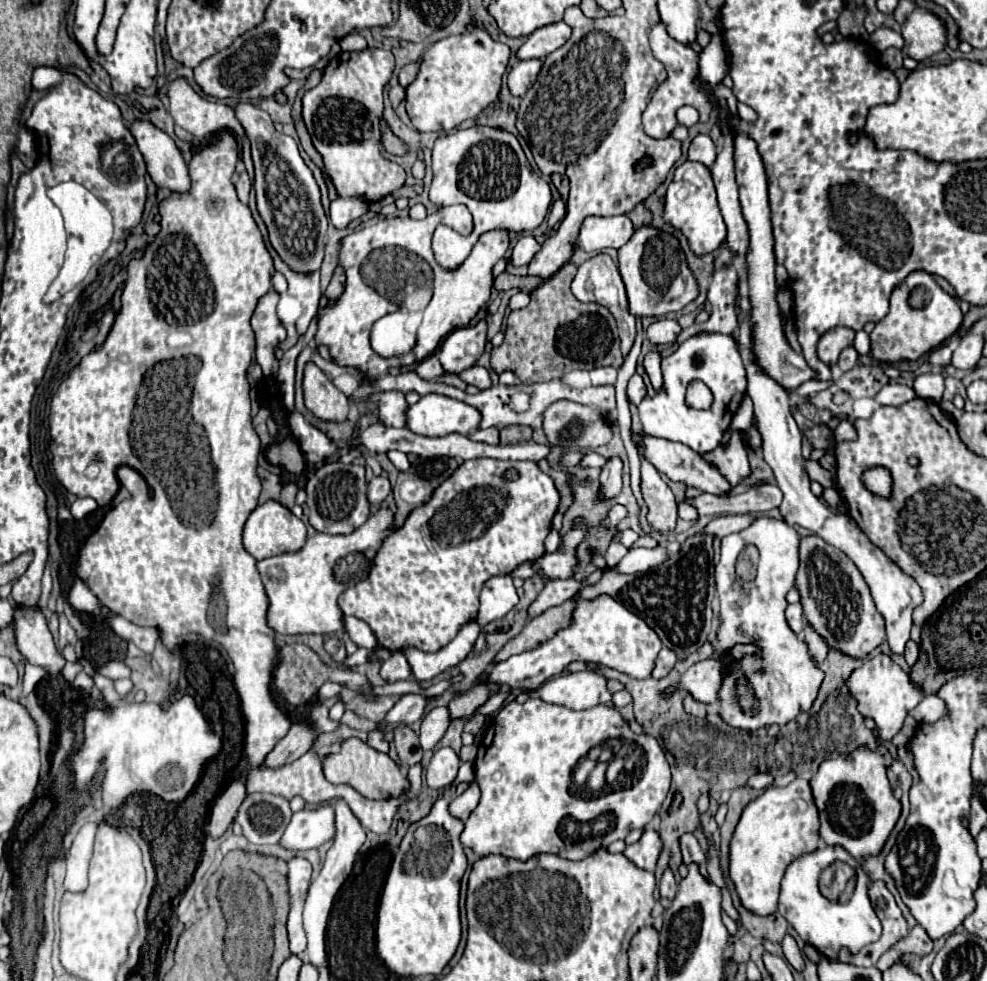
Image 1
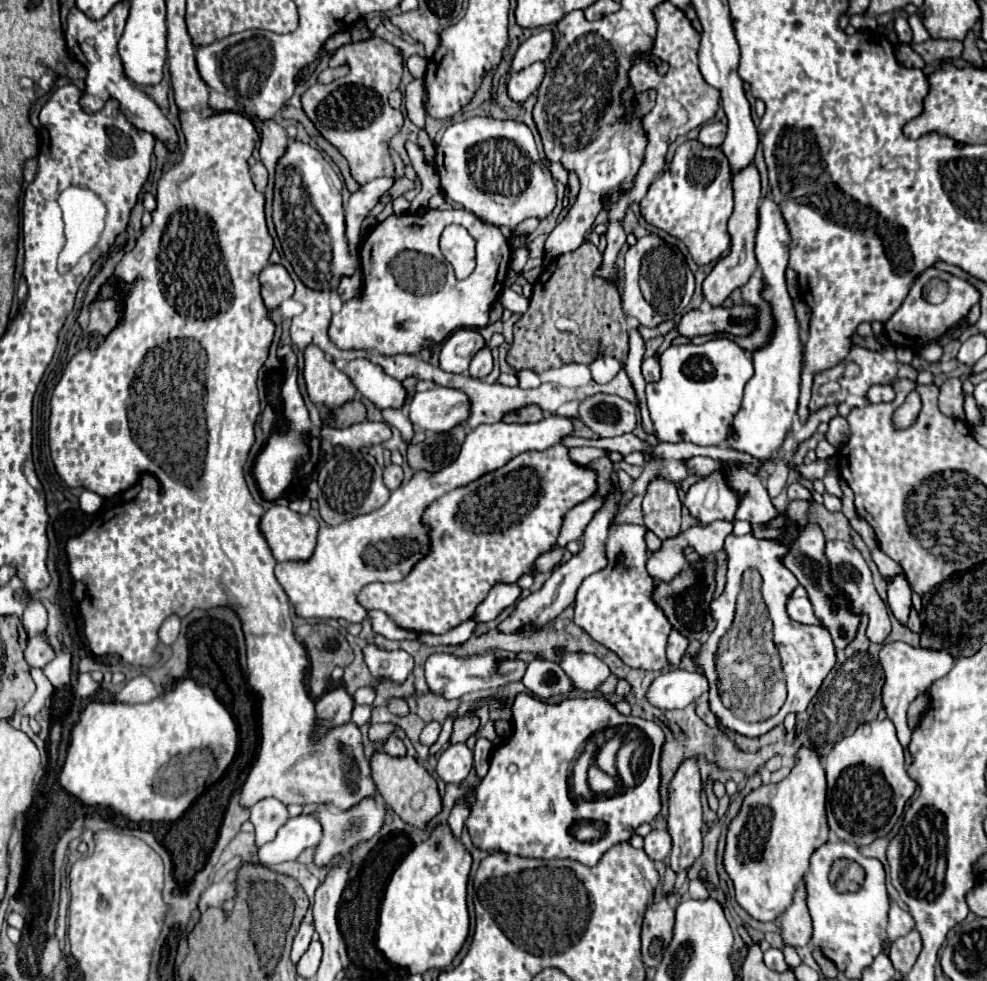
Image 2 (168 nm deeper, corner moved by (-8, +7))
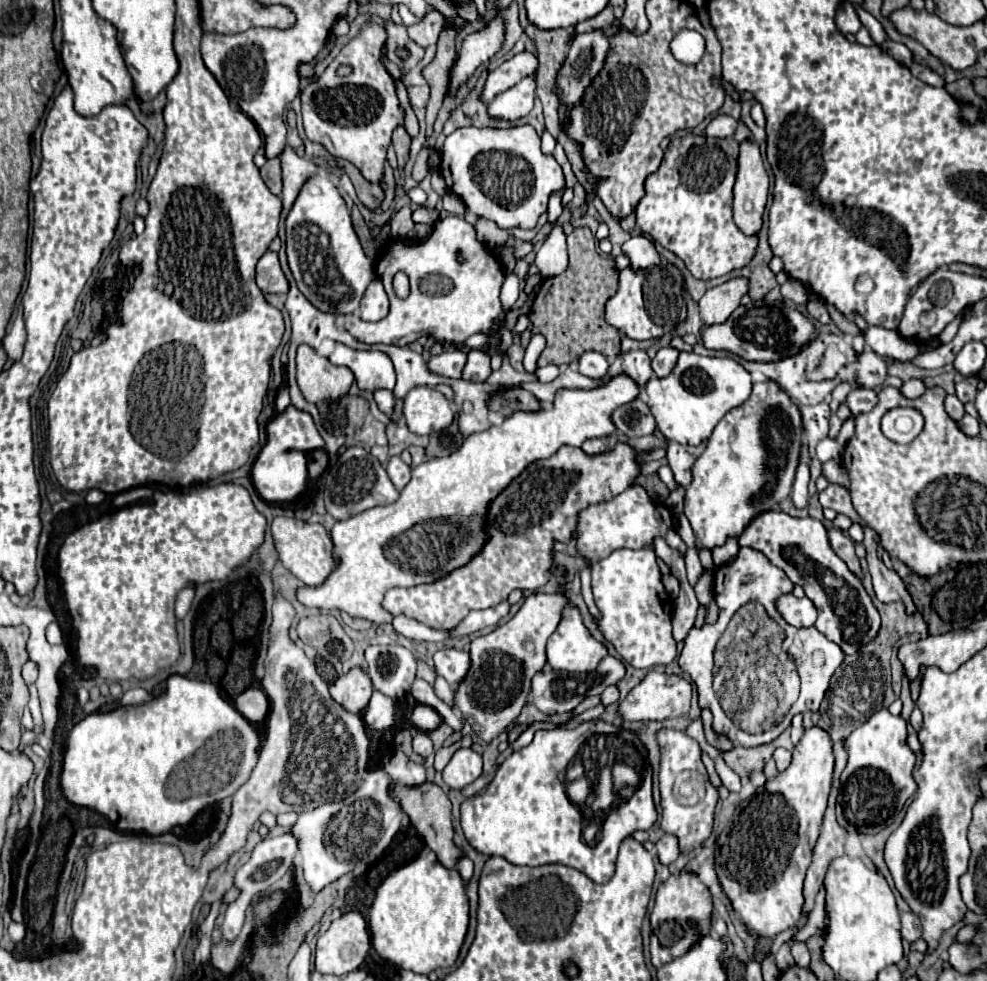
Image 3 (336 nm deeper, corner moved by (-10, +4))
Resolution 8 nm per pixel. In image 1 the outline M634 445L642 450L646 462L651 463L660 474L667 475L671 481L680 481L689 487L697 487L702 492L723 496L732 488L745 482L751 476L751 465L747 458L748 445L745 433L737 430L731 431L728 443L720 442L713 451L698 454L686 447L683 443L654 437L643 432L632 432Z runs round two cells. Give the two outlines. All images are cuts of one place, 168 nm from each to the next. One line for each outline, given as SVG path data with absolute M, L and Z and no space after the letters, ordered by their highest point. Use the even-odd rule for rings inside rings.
M733 430L728 443L720 442L717 448L701 453L700 457L713 465L731 484L731 488L734 488L751 476L751 465L747 458L748 447L745 433Z
M632 432L631 437L634 445L642 450L646 462L651 463L655 469L659 470L660 474L667 475L671 481L680 481L686 486L697 487L702 492L719 496L726 495L732 489L731 484L713 465L706 463L700 457L700 454L692 451L683 443L669 441L669 439L662 439L662 437L654 437L654 435L648 435L645 432L643 434L641 432Z

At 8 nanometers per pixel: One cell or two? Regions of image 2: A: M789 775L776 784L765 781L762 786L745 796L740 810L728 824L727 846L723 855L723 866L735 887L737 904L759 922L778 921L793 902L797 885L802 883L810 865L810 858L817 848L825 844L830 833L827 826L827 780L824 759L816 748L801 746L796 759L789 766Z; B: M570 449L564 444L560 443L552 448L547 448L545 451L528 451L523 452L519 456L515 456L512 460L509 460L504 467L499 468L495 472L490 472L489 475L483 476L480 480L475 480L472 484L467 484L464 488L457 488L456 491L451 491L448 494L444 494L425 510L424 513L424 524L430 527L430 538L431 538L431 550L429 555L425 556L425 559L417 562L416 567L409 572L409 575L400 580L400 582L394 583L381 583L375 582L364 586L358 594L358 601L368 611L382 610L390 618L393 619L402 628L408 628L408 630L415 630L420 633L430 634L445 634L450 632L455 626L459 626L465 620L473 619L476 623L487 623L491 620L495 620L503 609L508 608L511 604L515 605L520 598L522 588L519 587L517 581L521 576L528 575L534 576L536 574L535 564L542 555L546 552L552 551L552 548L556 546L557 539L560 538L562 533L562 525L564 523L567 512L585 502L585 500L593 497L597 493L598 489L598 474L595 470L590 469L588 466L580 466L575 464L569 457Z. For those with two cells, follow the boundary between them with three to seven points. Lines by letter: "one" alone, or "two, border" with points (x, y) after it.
A: one
B: two, border (516, 583), (497, 583), (476, 606), (472, 618)

